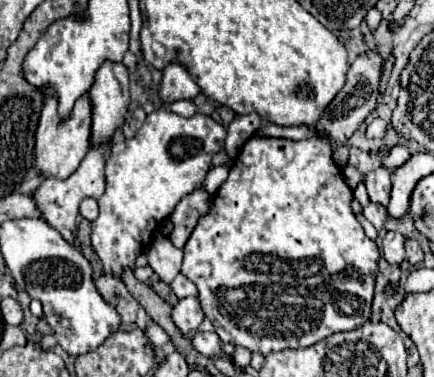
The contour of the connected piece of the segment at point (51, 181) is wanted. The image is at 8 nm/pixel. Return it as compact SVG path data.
M111 140L103 142L103 144L95 144L87 156L83 158L83 162L79 164L79 168L67 176L65 180L59 180L55 176L49 176L45 178L45 182L37 188L37 192L33 194L35 200L37 200L37 206L41 208L41 214L43 218L53 226L57 228L65 240L73 242L75 240L75 230L77 230L77 214L79 214L79 204L85 198L101 198L103 192L105 192L105 176L103 176L103 170L105 170L105 160L107 160L107 154L111 152Z

